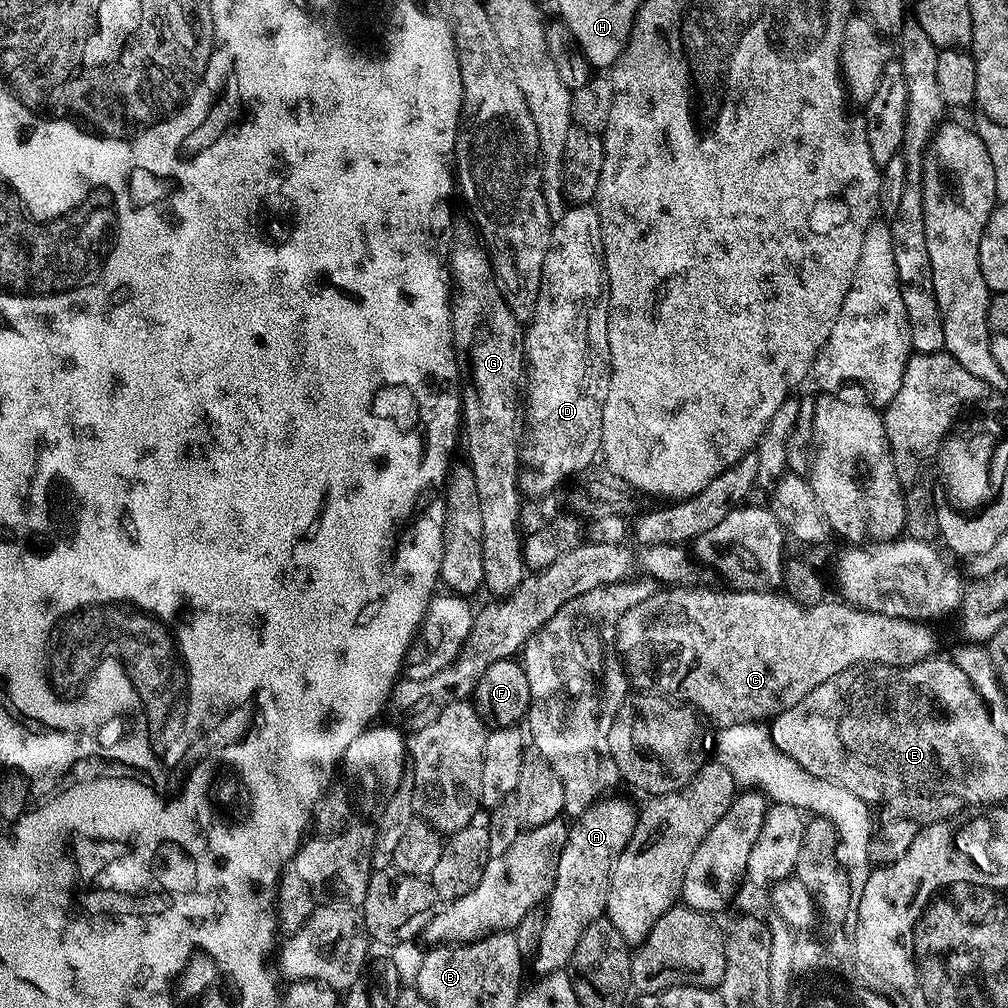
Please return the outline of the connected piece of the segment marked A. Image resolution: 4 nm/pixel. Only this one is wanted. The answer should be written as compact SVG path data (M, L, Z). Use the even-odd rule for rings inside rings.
M615 796L597 800L581 816L571 821L566 846L558 858L554 886L543 909L545 929L542 930L541 941L538 942L534 955L537 973L567 969L574 954L574 946L578 946L578 938L582 938L582 930L586 930L590 922L605 915L612 864L626 846L626 842L630 842L638 815L637 805ZM612 798L613 800L608 800Z

